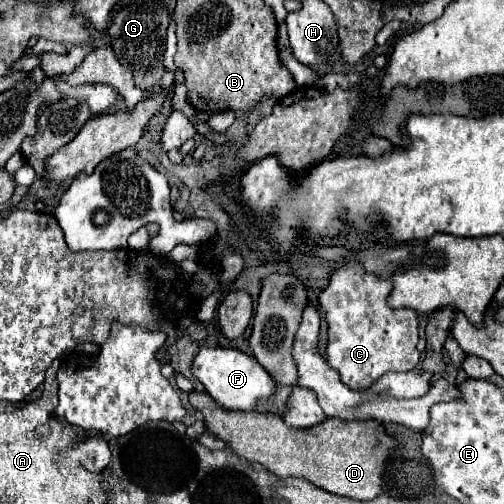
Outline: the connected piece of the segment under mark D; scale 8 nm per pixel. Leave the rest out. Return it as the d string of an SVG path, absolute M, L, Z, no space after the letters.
M189 392L189 402L203 412L205 428L213 436L227 442L237 456L265 466L279 478L305 478L331 494L353 500L373 500L381 494L381 476L389 448L395 442L385 434L381 424L373 426L373 420L343 422L327 418L309 432L309 428L289 428L279 414L271 412L227 412L207 392Z

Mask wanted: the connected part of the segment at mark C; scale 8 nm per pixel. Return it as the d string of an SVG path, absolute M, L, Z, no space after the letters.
M347 264L341 270L333 274L329 280L329 286L319 296L319 302L325 310L327 324L329 324L329 344L327 344L327 360L329 364L339 372L341 380L349 388L369 388L373 382L377 382L383 374L395 370L395 372L409 372L419 362L417 352L417 314L413 310L393 310L387 306L387 296L391 292L391 282L383 282L375 278L373 274L367 274L359 264Z

